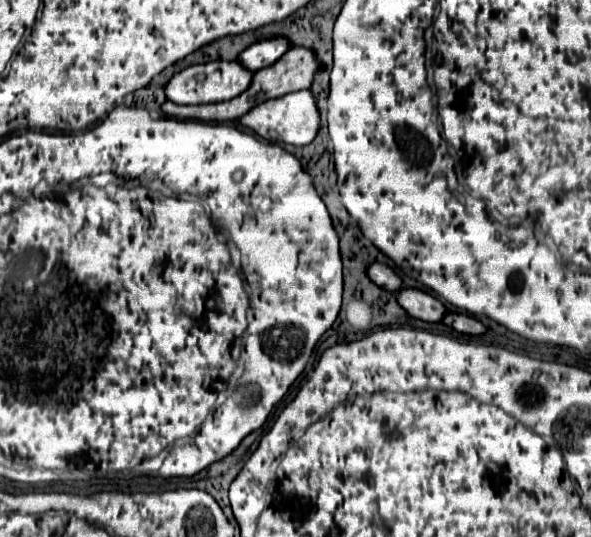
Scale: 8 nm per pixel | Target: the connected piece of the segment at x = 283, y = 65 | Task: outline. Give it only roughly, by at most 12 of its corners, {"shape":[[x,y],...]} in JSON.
{"shape":[[293,46],[255,72],[241,96],[201,106],[171,100],[163,112],[181,120],[235,122],[289,92],[311,88],[321,70],[311,48]]}

